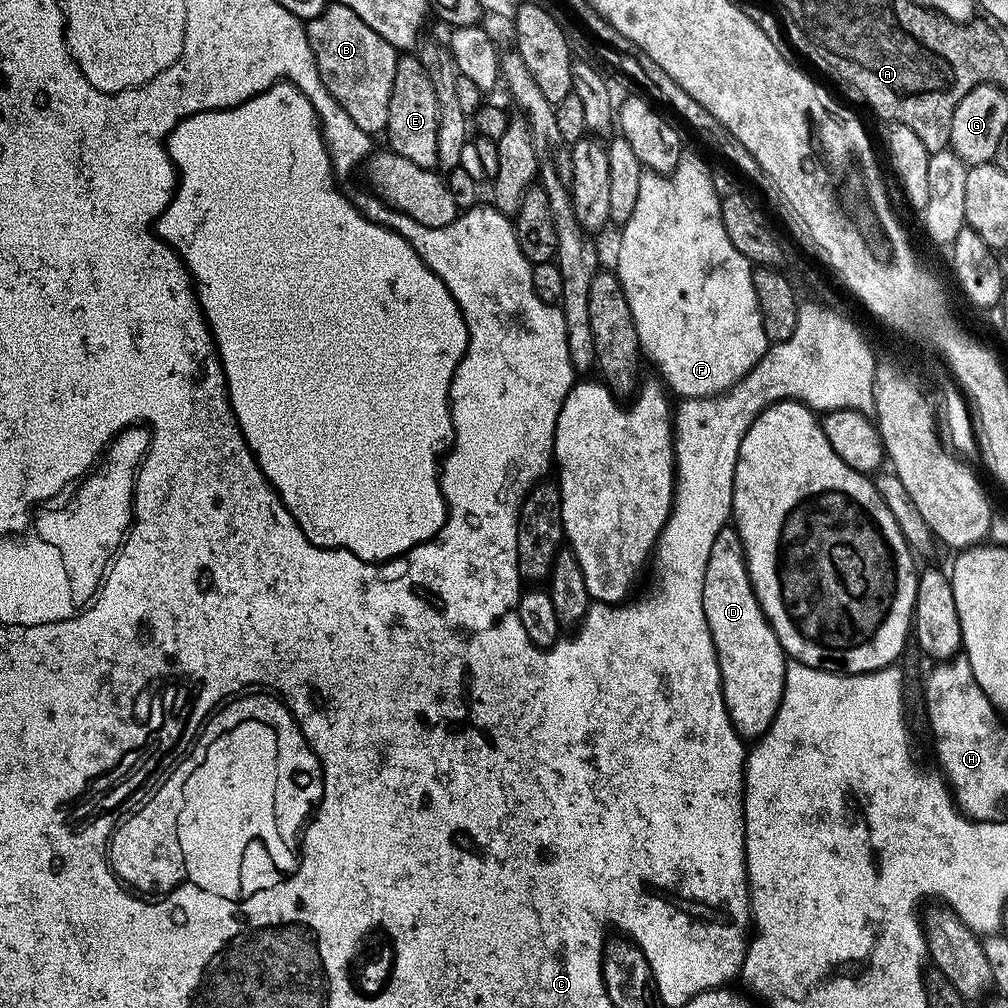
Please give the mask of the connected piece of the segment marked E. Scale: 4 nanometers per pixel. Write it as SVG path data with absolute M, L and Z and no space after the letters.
M408 54L401 57L398 70L395 72L394 94L390 104L390 122L386 139L389 140L391 151L404 157L414 164L424 169L437 169L440 159L438 158L438 122L440 121L440 107L438 106L438 96L435 93L434 84L430 80L425 67L422 66L415 55Z

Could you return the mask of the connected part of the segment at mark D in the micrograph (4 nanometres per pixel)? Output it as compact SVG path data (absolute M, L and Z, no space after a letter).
M735 527L724 528L722 534L718 534L718 538L714 541L710 553L710 566L706 566L704 605L706 606L706 622L710 622L710 630L718 654L718 666L724 687L724 701L736 731L744 738L765 736L775 722L778 710L782 706L790 660L783 646L778 642L778 634L774 634L762 606L758 602L756 591L752 585L752 575L748 572L748 559L744 553L744 543Z

